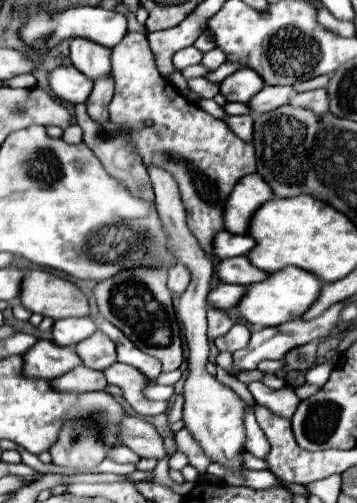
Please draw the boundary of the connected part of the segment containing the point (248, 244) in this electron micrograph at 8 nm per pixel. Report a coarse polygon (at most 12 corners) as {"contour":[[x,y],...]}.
{"contour":[[220,232],[214,238],[218,258],[244,256],[256,246],[254,238]]}

